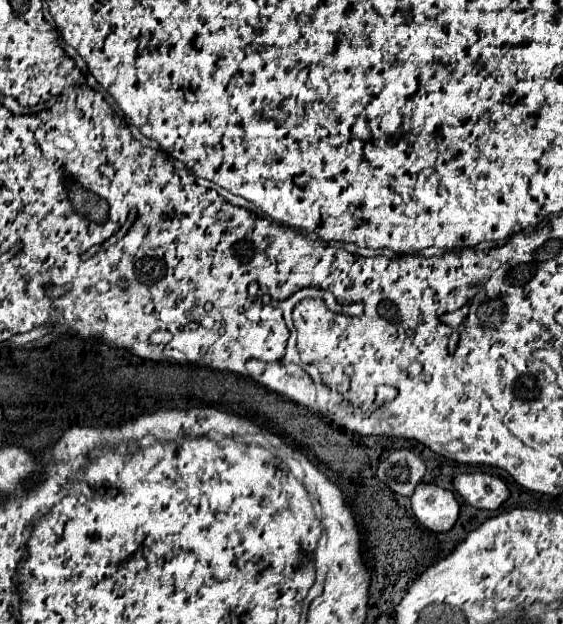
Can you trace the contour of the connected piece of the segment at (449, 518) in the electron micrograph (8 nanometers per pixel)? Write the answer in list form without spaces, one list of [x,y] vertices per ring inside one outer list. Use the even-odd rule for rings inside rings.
[[[421,482],[411,496],[411,508],[417,520],[431,532],[449,532],[459,518],[455,494],[435,484]]]

